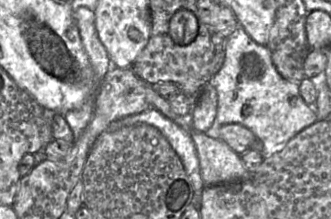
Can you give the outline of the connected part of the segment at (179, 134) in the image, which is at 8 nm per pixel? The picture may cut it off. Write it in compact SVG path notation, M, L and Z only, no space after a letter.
M149 108L144 112L132 115L110 124L106 131L114 131L121 127L145 123L156 127L168 140L188 175L194 191L203 191L205 184L202 180L196 146L191 136L191 130L184 128L164 116L156 109Z

